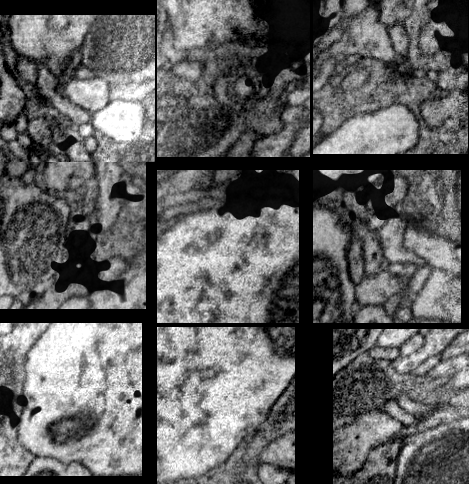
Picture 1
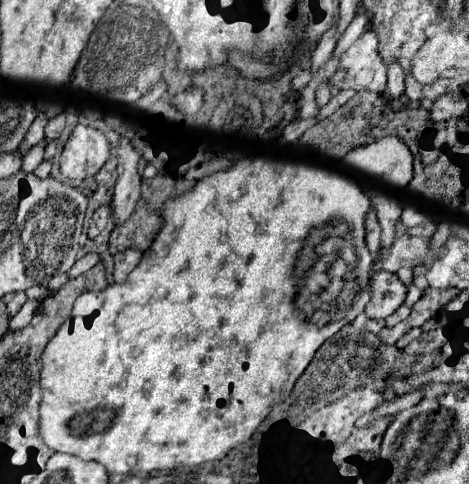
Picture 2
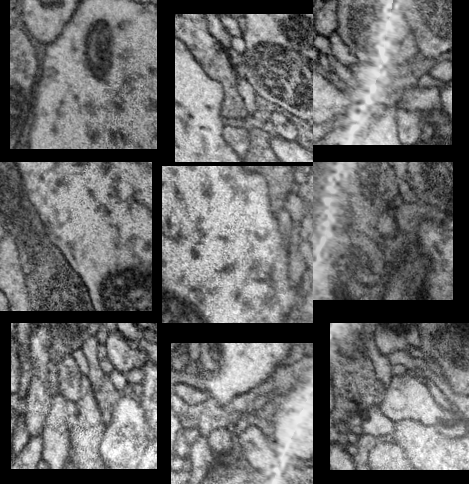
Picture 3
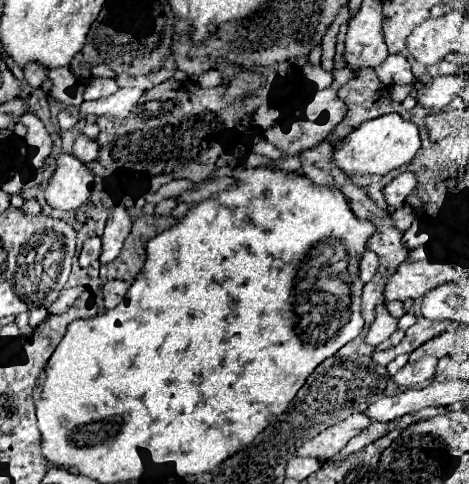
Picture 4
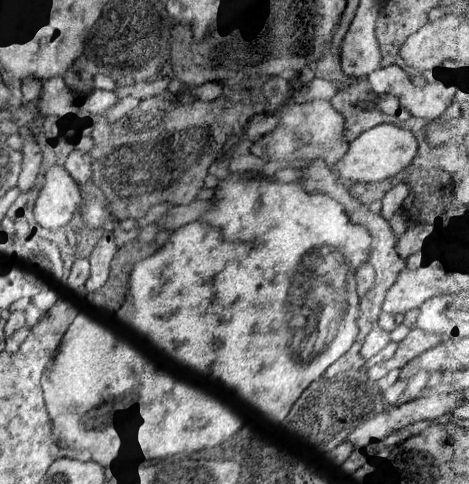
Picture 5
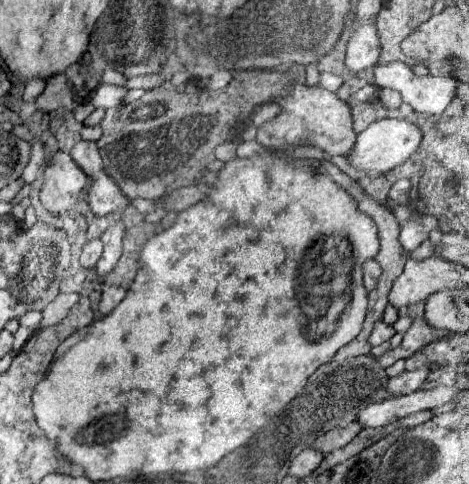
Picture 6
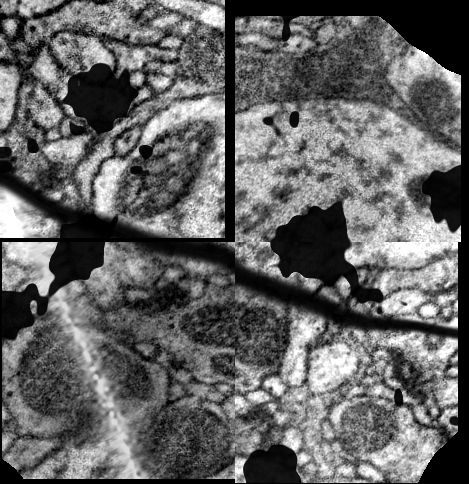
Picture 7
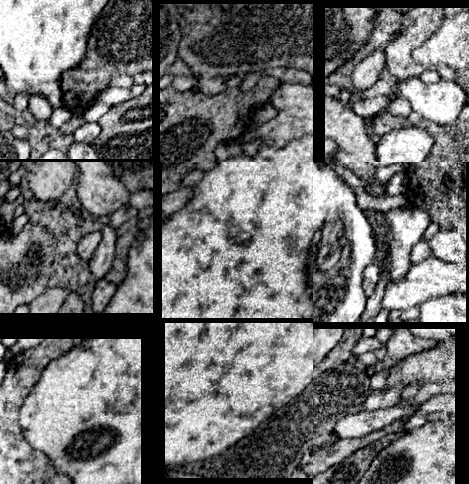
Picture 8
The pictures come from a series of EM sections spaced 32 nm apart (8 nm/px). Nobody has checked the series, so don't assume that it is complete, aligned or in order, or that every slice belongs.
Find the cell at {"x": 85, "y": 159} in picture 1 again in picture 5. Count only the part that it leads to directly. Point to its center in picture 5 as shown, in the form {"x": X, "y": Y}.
{"x": 79, "y": 164}

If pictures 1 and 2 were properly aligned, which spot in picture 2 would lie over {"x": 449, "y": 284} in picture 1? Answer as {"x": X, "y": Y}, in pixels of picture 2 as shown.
{"x": 465, "y": 247}

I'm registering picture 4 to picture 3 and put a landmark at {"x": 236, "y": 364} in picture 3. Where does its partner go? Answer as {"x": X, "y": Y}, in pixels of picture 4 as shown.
{"x": 325, "y": 226}

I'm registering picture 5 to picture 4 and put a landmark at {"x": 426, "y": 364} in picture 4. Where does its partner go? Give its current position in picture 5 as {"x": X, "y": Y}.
{"x": 420, "y": 375}

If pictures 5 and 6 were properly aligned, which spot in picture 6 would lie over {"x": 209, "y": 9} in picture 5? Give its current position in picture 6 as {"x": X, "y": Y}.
{"x": 213, "y": 2}

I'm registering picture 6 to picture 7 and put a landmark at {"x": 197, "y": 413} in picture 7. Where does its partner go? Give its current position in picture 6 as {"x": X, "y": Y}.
{"x": 145, "y": 59}

